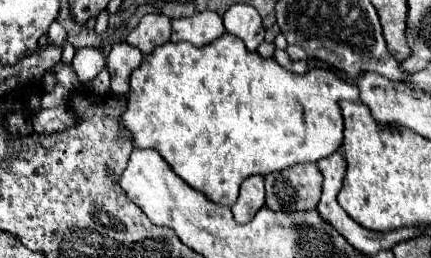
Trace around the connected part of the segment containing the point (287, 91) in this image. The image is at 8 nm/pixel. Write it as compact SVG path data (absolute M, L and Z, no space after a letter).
M223 34L201 48L187 42L165 42L147 54L131 74L127 108L119 118L119 126L131 134L135 148L157 150L193 190L203 192L207 200L219 206L231 206L247 176L265 176L293 164L317 162L339 150L343 142L343 116L337 100L359 100L359 88L323 68L313 68L307 74L283 70L275 60L249 52L239 38Z

